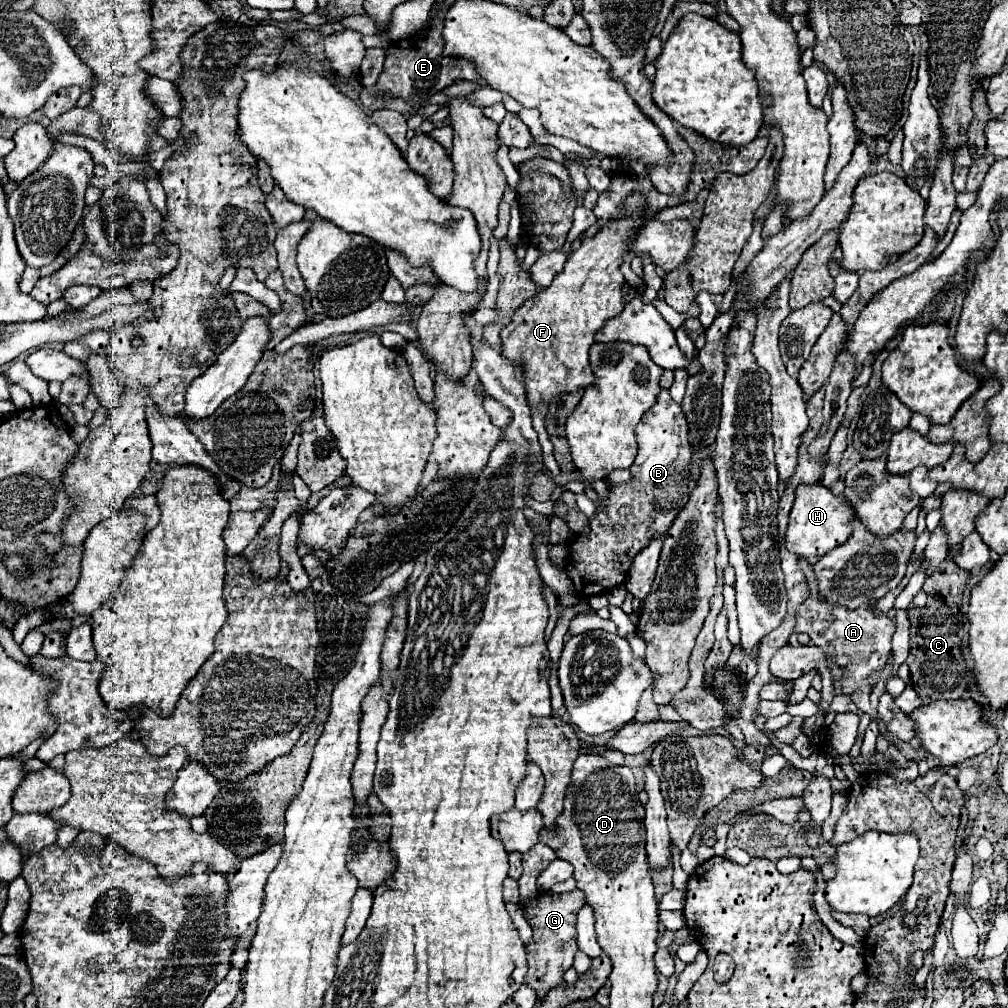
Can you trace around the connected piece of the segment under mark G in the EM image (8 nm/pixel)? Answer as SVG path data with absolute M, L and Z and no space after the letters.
M574 889L570 893L540 893L538 897L532 899L530 905L530 925L534 929L534 937L530 945L526 945L528 953L528 973L524 983L528 983L538 999L544 999L548 989L564 983L564 973L572 967L572 959L578 951L576 945L576 915L580 907L584 905L584 893L580 889Z

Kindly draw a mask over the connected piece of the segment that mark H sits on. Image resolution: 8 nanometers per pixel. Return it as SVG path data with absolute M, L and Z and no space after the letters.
M822 483L798 485L796 499L794 499L794 505L790 511L790 519L788 519L784 545L790 553L796 553L806 559L822 557L824 553L838 547L840 543L844 543L850 537L852 517L854 517L854 511L852 511L850 503L842 497L832 495L830 489L826 489Z

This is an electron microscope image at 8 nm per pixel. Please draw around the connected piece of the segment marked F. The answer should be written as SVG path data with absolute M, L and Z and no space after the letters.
M632 193L624 203L624 213L628 219L610 221L594 237L584 239L576 253L568 257L564 271L554 277L552 285L544 289L544 293L524 301L524 305L514 313L512 323L500 333L502 357L522 371L532 423L542 445L544 465L552 476L557 476L560 469L552 455L552 441L546 431L548 405L562 391L574 393L594 381L588 363L588 349L604 323L622 311L622 285L626 279L620 273L620 263L622 255L630 249L630 241L634 239L638 227L644 223L640 219L642 209L644 199L638 193Z

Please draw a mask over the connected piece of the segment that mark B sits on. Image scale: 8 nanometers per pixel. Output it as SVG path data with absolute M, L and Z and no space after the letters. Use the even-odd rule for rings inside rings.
M668 389L660 391L656 405L652 405L652 409L640 419L640 425L636 425L636 439L638 455L630 467L634 475L632 481L618 485L606 481L610 489L610 497L604 501L606 511L598 507L596 519L590 521L590 533L578 535L576 543L570 545L566 571L580 597L598 595L622 585L634 555L644 549L652 537L664 535L670 529L676 513L684 507L696 485L688 469L692 457L688 421ZM602 513L606 517L602 517Z

